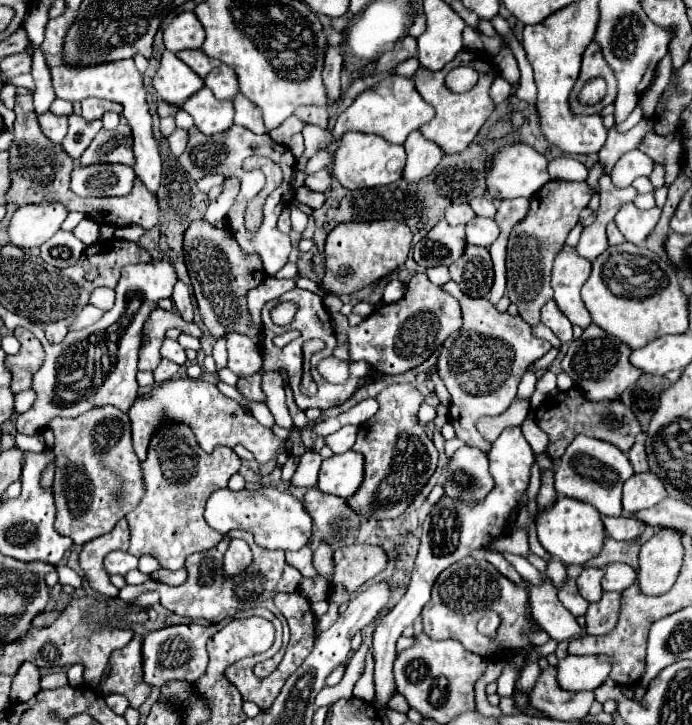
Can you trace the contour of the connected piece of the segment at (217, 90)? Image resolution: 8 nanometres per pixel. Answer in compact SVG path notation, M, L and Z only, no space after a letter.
M221 65L221 67L213 69L205 77L205 85L213 91L213 95L217 99L233 99L239 93L237 73L231 67L227 67L227 65Z

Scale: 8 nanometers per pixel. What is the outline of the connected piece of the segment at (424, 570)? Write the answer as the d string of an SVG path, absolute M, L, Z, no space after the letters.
M507 427L491 443L489 459L491 459L489 471L495 479L495 489L485 497L485 501L481 501L477 505L463 505L461 501L449 501L447 497L441 497L441 501L433 507L433 511L423 521L419 557L415 559L411 583L409 583L405 595L401 597L401 601L379 621L379 625L373 633L375 699L379 701L379 705L383 709L387 709L387 701L395 693L395 685L393 685L393 661L397 659L395 643L401 637L403 629L407 625L413 625L413 621L421 615L423 605L429 601L435 579L439 577L439 573L443 569L447 569L455 561L463 559L465 555L471 555L473 551L477 551L481 547L487 547L497 535L501 535L507 527L513 507L517 507L519 497L525 493L525 489L529 485L529 473L531 473L535 455L521 433L521 427Z

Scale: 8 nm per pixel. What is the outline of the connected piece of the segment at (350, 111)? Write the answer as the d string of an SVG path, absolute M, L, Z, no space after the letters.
M387 75L383 77L375 87L363 91L353 105L349 105L339 117L333 127L333 137L341 139L347 131L361 131L361 133L375 133L387 139L389 143L403 145L407 135L411 131L417 131L421 125L429 123L435 115L435 109L423 101L423 97L417 93L415 85L407 77L399 75Z

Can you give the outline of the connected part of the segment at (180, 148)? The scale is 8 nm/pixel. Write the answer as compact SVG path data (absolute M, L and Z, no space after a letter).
M176 128L167 139L169 148L175 156L179 156L185 150L188 143L188 132L186 130Z

